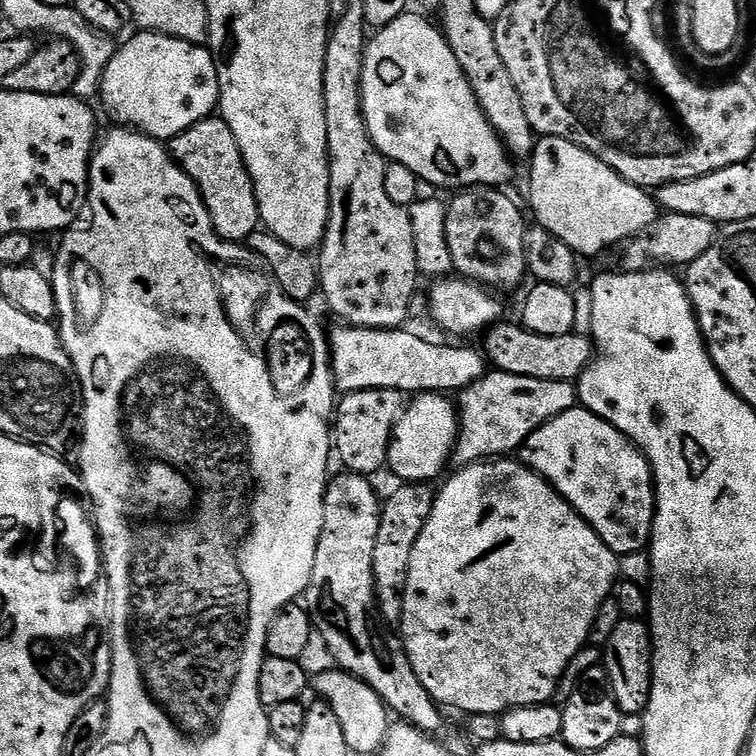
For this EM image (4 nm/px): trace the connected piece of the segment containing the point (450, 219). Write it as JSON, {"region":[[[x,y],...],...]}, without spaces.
{"region":[[[499,187],[466,188],[453,196],[446,210],[446,242],[450,242],[453,269],[481,288],[514,291],[529,275],[524,245],[528,228],[519,206]]]}

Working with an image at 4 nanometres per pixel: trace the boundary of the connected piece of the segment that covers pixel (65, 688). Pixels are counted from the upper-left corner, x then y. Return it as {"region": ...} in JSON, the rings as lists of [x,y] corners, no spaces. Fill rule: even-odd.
{"region":[[[84,624],[80,632],[71,632],[68,636],[36,636],[28,644],[28,660],[36,668],[36,676],[64,700],[80,700],[80,712],[101,699],[102,692],[96,689],[96,683],[108,685],[112,680],[112,644],[101,641],[101,637],[92,632],[93,624]]]}

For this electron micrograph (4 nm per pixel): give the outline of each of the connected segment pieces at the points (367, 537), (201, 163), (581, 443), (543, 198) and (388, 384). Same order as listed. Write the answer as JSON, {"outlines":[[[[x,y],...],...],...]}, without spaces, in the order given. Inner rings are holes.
{"outlines":[[[[341,471],[341,476],[333,475],[324,492],[322,510],[322,534],[318,538],[318,550],[314,554],[314,570],[310,574],[310,586],[306,593],[306,607],[312,618],[313,629],[324,639],[330,655],[336,659],[335,667],[342,672],[356,676],[366,686],[373,688],[384,700],[384,704],[401,721],[413,724],[418,730],[429,734],[440,734],[444,728],[444,716],[441,705],[418,682],[414,666],[410,666],[408,653],[404,651],[404,641],[395,631],[389,630],[378,619],[376,607],[376,583],[374,582],[374,538],[378,538],[378,522],[382,507],[381,497],[376,497],[372,489],[373,481],[367,476],[358,476],[355,472]]],[[[209,118],[190,126],[182,134],[178,134],[170,142],[170,151],[176,165],[195,182],[204,199],[206,210],[210,214],[210,222],[217,236],[225,242],[244,242],[253,236],[261,227],[258,198],[248,173],[246,162],[242,158],[242,150],[234,138],[234,130],[222,118]]],[[[583,406],[553,416],[534,434],[524,439],[518,449],[518,459],[532,468],[550,485],[581,518],[606,542],[611,552],[622,557],[645,551],[652,538],[652,523],[656,517],[656,489],[652,482],[652,468],[640,449],[627,440],[617,428]]],[[[553,136],[537,139],[530,163],[535,223],[562,238],[581,257],[596,256],[631,236],[639,237],[657,223],[657,201],[651,200],[645,189],[619,176],[573,140]]],[[[336,327],[340,328],[330,335],[330,363],[332,377],[341,393],[393,388],[405,394],[459,394],[486,374],[486,357],[480,350],[431,344],[405,330]]]]}

